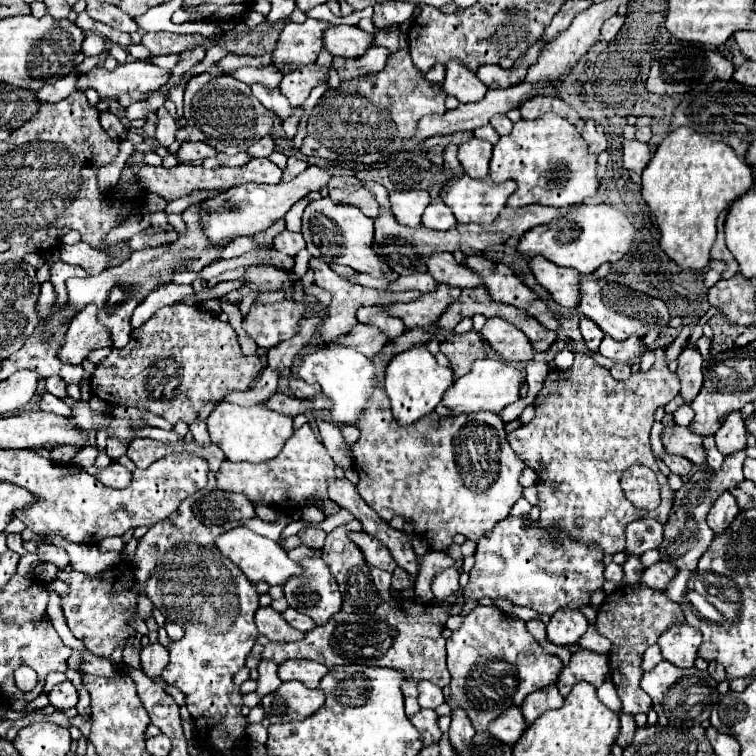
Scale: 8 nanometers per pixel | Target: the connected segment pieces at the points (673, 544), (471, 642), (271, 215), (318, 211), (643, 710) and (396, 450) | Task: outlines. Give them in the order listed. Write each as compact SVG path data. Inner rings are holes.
M738 450L724 458L724 464L720 470L710 470L708 466L702 464L702 466L696 466L694 472L684 480L682 488L676 490L668 522L664 524L664 540L658 546L662 560L674 564L680 570L696 568L700 556L706 552L706 548L710 546L710 542L714 538L714 532L706 524L706 516L708 516L712 504L716 502L716 498L724 490L728 490L730 486L738 486L744 480L744 476L742 476L744 458L746 458L746 450Z
M476 606L466 616L464 624L446 640L446 650L452 676L450 698L446 704L452 710L462 708L476 732L488 732L488 726L510 706L522 706L528 694L556 684L564 666L558 656L542 650L522 620L486 606ZM482 688L490 688L490 692L484 692Z
M308 166L302 174L298 174L290 182L280 184L240 184L232 186L226 192L220 192L212 198L202 200L200 208L200 224L204 228L204 236L218 244L220 240L232 240L238 236L254 236L258 232L268 230L278 218L282 218L294 202L298 202L304 194L326 186L330 180L330 172L318 166Z
M330 196L322 200L314 200L314 206L306 206L302 216L302 236L306 240L306 248L312 256L328 262L328 264L346 264L356 272L368 272L370 276L380 276L390 272L386 264L378 260L374 250L370 248L374 242L374 226L372 218L364 216L360 208L348 204L336 204Z
M622 584L612 594L606 596L598 610L596 628L600 634L612 640L612 650L608 654L610 658L610 676L616 686L618 698L622 700L622 712L636 716L636 714L648 714L652 708L650 696L640 688L642 678L642 654L644 650L658 640L658 636L670 628L670 624L684 622L684 614L680 604L666 598L664 592L646 588L644 584Z
M378 388L378 392L374 392L374 400L370 400L370 408L366 408L366 416L362 416L356 426L360 430L360 438L352 446L352 456L354 468L360 476L356 486L358 494L382 520L390 522L394 516L402 516L410 522L414 532L424 536L432 550L448 550L454 534L464 534L468 540L478 542L482 536L490 534L500 520L508 518L514 502L522 496L524 488L518 478L526 464L508 444L504 422L494 412L460 416L430 414L410 426L400 426L390 412L386 392Z

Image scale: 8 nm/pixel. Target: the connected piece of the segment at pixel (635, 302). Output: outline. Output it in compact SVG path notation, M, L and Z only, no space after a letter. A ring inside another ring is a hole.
M582 276L580 280L580 302L578 302L580 312L596 322L604 334L612 336L614 340L626 340L628 336L646 336L648 330L658 330L662 332L670 320L670 314L666 310L666 304L658 298L646 296L642 292L636 292L624 284L616 282L606 282L606 280L592 280Z

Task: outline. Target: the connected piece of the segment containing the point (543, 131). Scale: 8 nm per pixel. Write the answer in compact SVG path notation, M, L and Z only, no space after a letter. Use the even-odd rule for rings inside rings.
M544 114L536 120L520 120L514 124L514 130L498 140L494 146L492 162L490 162L490 178L494 182L504 182L508 178L516 180L518 190L508 198L510 208L522 208L528 204L542 204L542 206L552 206L552 208L562 208L562 206L574 206L582 204L584 200L592 198L598 188L600 188L600 178L596 174L598 162L596 156L588 152L588 144L582 138L582 134L576 130L576 126L568 124L566 118L556 116L556 114Z

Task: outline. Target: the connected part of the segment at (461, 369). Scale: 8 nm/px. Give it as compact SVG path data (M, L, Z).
M474 330L448 336L444 342L440 342L440 352L444 352L450 358L454 376L464 376L474 360L486 356L484 342Z

